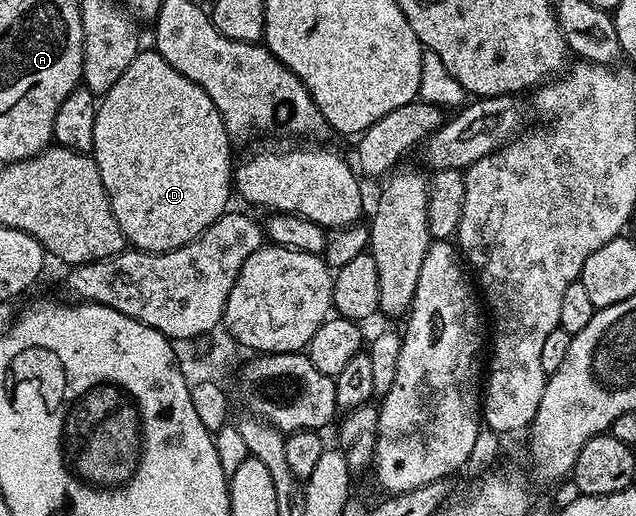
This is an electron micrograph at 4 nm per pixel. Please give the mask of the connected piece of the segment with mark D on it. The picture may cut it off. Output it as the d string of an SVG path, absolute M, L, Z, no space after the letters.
M143 49L138 53L132 60L132 64L128 64L124 76L120 76L120 80L116 80L116 84L112 84L112 88L108 88L108 92L101 95L96 112L94 149L92 151L94 163L100 172L100 180L104 184L110 207L116 216L116 224L126 237L127 243L136 250L146 250L150 254L163 254L196 240L217 218L227 213L229 206L226 205L230 202L230 194L232 198L230 146L232 147L231 136L224 128L224 120L220 116L216 104L212 104L208 92L204 92L204 88L200 88L192 80L188 80L188 76L180 76L180 72L176 72L176 68L172 68L172 64L168 64L168 60L161 58L153 49Z

